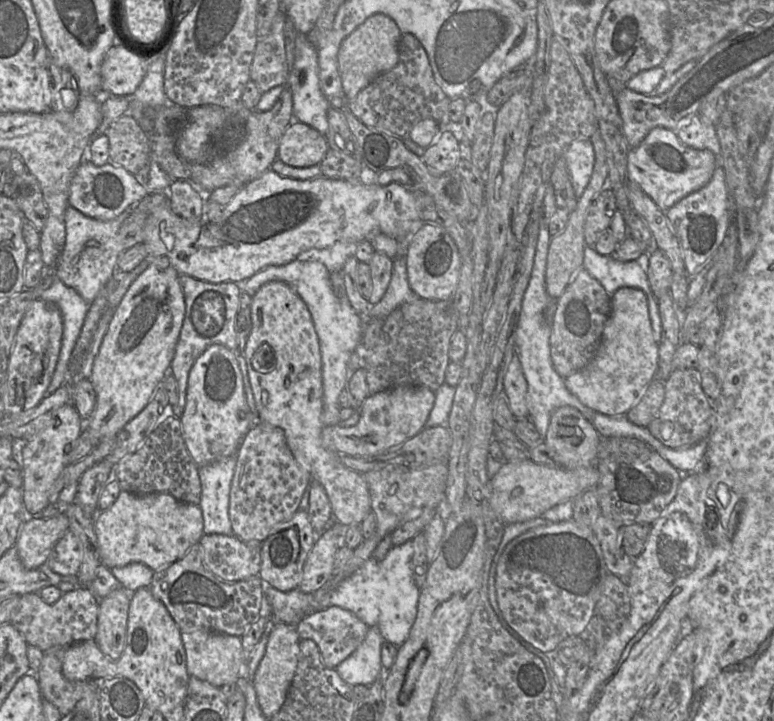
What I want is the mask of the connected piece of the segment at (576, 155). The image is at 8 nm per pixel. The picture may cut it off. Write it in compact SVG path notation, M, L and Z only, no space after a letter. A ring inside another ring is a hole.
M576 139L564 151L567 168L576 198L579 199L587 187L595 164L595 152L590 139Z

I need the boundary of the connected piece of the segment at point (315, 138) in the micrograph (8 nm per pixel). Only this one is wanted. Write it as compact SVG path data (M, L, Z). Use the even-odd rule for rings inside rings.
M285 86L283 92L277 99L274 106L265 112L250 110L242 130L242 136L238 143L225 153L216 152L213 145L211 130L208 126L200 126L196 123L184 123L187 119L188 108L183 108L174 103L168 103L165 106L152 111L153 133L167 134L175 132L175 147L179 157L187 164L190 170L191 185L199 186L206 193L211 193L215 189L231 185L234 183L247 184L258 178L268 169L273 162L278 159L286 165L305 168L319 165L325 158L329 145L325 135L310 126L293 120L293 103L292 94L288 87Z

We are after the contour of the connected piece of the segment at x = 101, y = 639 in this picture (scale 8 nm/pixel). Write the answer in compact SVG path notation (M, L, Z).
M121 586L99 600L94 641L104 655L114 660L125 648L131 593Z

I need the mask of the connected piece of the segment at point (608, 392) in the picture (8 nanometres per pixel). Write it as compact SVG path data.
M623 287L618 289L611 297L611 313L609 318L607 319L603 332L600 344L597 348L596 354L591 362L585 367L583 370L580 370L567 378L564 379L564 384L568 391L576 396L579 401L592 409L595 412L602 413L609 416L619 415L619 414L627 414L641 399L643 393L649 384L655 379L658 370L658 357L659 357L659 343L654 340L653 330L651 327L651 321L649 317L648 311L648 301L645 293L638 289L632 287Z

